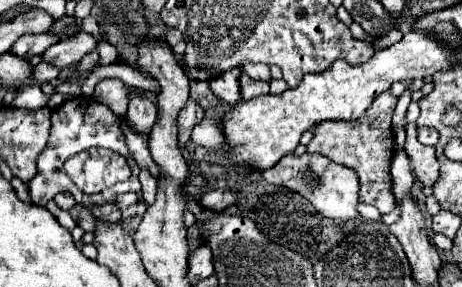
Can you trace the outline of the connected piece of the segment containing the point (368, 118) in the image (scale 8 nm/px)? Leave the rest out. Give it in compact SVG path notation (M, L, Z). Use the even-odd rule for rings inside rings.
M390 91L380 93L356 121L322 121L314 131L314 137L306 145L308 153L322 153L328 159L356 171L360 179L360 203L374 205L380 213L390 213L396 207L390 189L390 161L394 153L394 135L390 123L396 103L398 97Z

